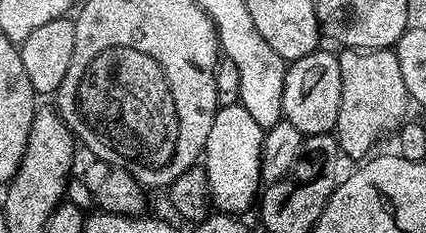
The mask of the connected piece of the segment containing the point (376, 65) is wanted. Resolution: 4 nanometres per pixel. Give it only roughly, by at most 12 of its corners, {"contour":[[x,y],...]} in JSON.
{"contour":[[394,48],[343,49],[333,136],[363,159],[408,116]]}

